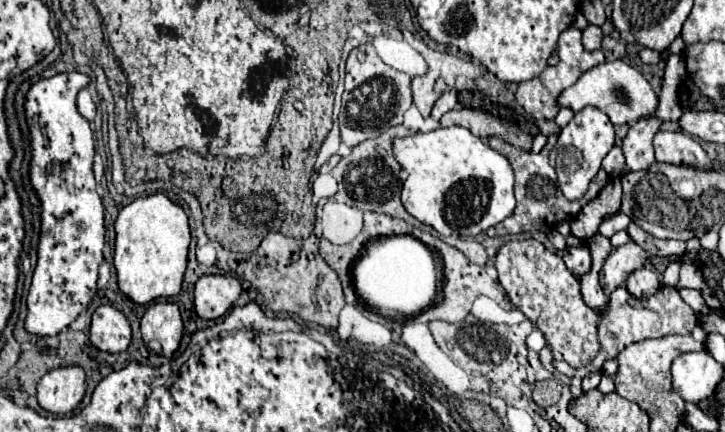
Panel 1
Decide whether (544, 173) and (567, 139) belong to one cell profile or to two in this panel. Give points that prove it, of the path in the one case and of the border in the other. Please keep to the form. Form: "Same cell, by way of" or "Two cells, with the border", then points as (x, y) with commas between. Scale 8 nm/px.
Two cells, with the border (556, 136), (554, 147), (549, 155), (549, 163), (556, 171), (557, 183), (562, 194), (568, 200), (580, 200), (588, 191), (592, 178), (601, 169)

